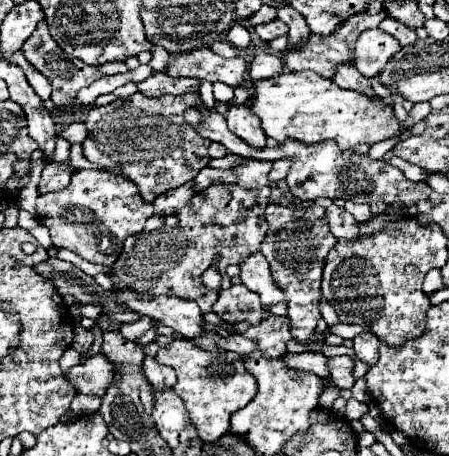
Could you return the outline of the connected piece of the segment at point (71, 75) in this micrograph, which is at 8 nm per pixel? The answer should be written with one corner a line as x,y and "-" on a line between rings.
41,21
41,23
37,25
37,29
31,33
31,37
23,43
23,53
25,53
25,57
29,59
29,63
31,63
37,71
41,71
41,73
49,79
49,83
53,85
51,101
53,101
57,107
69,105
69,103
75,99
75,95
79,93
79,89
91,85
93,81
97,81
97,79
101,79
101,77
105,77
103,71
101,71
101,65
89,67
89,65
81,63
79,59
71,61
71,57
65,55
65,51
53,41
53,37
51,37
49,27
47,27
45,21

